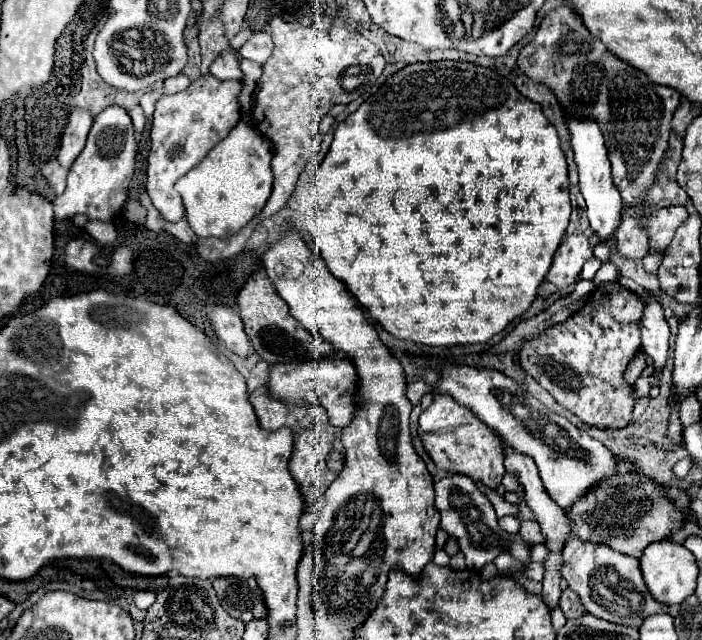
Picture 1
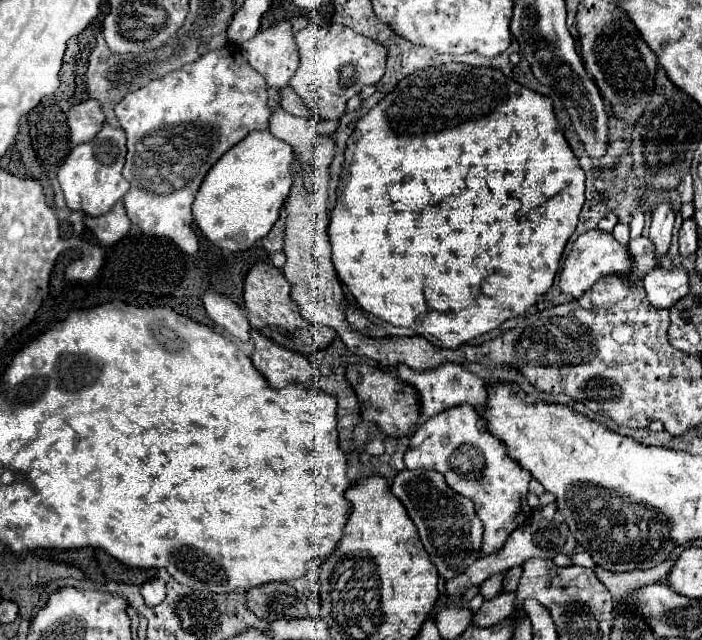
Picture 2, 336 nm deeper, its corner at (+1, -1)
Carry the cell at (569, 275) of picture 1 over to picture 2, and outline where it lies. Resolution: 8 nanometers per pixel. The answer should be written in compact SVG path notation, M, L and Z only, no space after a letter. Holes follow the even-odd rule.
M591 229L585 231L583 235L577 237L577 241L573 243L571 253L567 255L561 275L559 275L559 287L563 293L571 295L571 297L579 297L583 295L599 277L607 275L607 273L621 273L627 275L633 271L633 257L629 253L627 245L621 245L611 233L603 233L599 229Z

